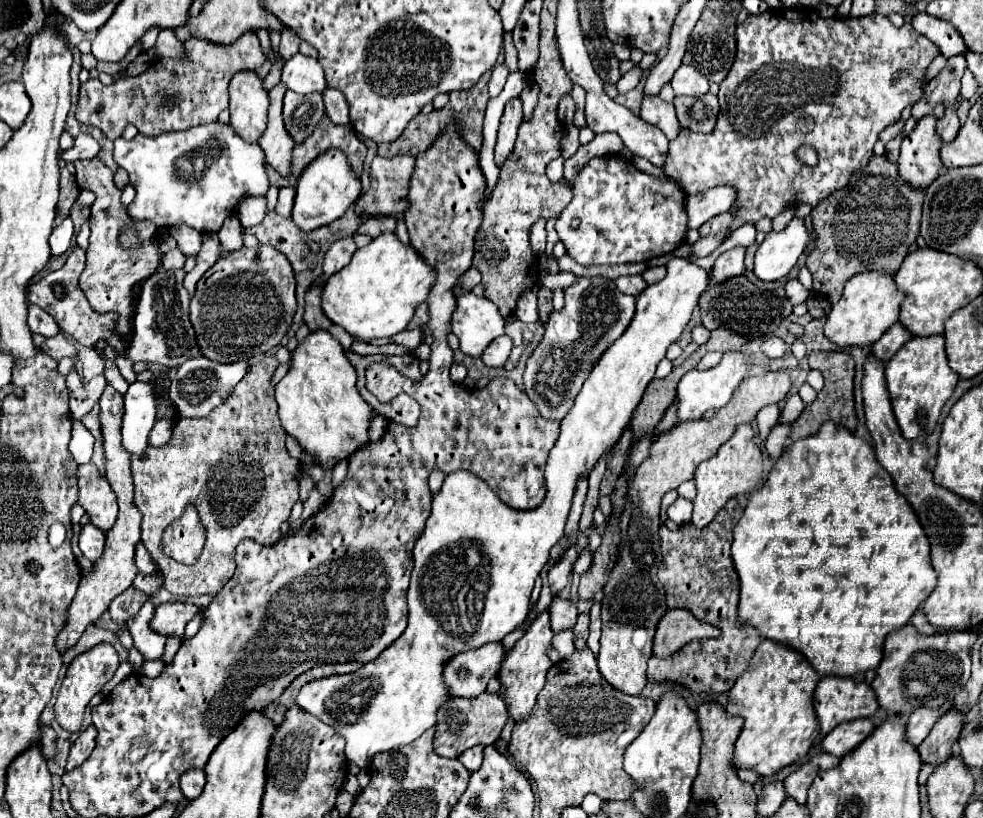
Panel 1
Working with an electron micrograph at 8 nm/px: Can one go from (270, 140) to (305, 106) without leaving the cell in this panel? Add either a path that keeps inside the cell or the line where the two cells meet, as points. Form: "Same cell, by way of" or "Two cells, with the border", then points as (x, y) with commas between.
Two cells, with the border (288, 90), (285, 93), (283, 101), (283, 119), (285, 122), (285, 127), (289, 132), (289, 135), (291, 135), (291, 137), (296, 141), (296, 143)

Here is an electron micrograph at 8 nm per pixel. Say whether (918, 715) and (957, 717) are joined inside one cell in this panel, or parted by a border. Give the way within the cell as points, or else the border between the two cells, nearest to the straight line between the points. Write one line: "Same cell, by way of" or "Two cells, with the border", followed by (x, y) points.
Two cells, with the border (917, 746), (921, 745), (921, 743), (927, 738), (927, 735), (931, 733), (933, 727), (935, 726), (935, 723), (937, 723), (941, 715)

